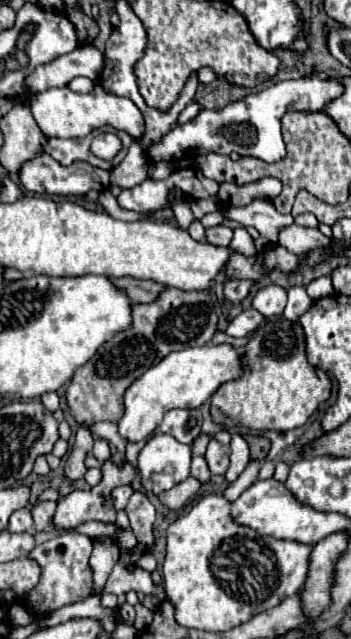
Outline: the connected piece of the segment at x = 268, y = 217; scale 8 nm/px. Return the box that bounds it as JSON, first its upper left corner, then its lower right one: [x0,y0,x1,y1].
[222,200,294,250]

